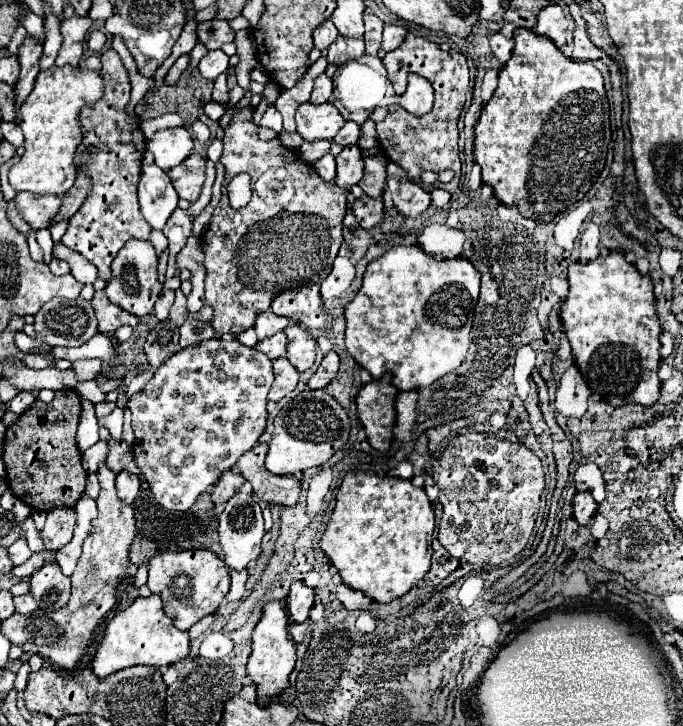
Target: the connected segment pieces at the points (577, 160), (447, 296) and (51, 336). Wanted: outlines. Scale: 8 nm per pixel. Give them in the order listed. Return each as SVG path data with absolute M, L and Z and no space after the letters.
M514 30L514 50L500 70L498 86L474 126L474 160L482 168L484 184L492 186L502 204L518 206L524 218L550 222L556 214L586 196L606 164L610 144L610 116L604 78L590 62L566 58L560 48L534 30Z
M394 246L368 264L362 288L344 308L346 348L352 358L374 378L390 372L398 390L418 390L430 386L440 376L456 370L466 358L470 342L464 340L468 340L472 330L478 288L480 272L472 270L472 264L466 258L436 260L424 254L418 246Z
M82 298L50 300L34 316L34 330L48 346L80 346L98 332L94 310Z

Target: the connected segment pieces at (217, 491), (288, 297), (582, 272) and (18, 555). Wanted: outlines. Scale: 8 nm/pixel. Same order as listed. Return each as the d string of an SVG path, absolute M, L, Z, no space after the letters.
M226 470L222 476L220 476L220 480L218 480L218 484L212 488L212 502L214 504L224 504L224 502L228 502L240 488L242 488L242 484L244 484L244 476L242 474L238 474L238 472L234 472L234 470Z
M310 284L296 290L286 290L272 300L270 310L278 316L286 316L288 320L312 330L312 328L330 328L332 314L324 308L320 298L320 286Z
M610 252L608 256L598 256L596 260L582 264L574 262L568 266L568 282L570 292L562 302L560 318L564 332L570 340L574 362L582 372L586 384L592 392L600 394L612 406L622 404L642 404L654 406L660 398L660 380L658 380L658 364L660 364L660 324L656 318L656 300L652 292L650 276L640 276L638 270L626 262L622 252Z
M18 538L18 540L8 548L8 554L10 554L10 560L12 560L12 564L14 564L14 566L24 564L24 562L32 556L32 552L28 550L28 546L26 546L26 540L24 540L24 538Z

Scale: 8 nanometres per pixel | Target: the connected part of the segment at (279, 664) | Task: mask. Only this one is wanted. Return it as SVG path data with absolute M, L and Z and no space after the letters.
M270 602L262 608L262 620L252 632L252 654L248 658L248 676L258 688L258 704L268 706L272 698L280 696L288 688L288 676L296 664L294 640L288 634L288 616L284 602Z

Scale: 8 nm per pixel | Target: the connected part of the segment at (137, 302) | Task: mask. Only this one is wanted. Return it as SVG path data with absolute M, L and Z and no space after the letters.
M130 240L126 246L122 246L122 250L112 262L112 280L106 284L106 296L110 298L110 302L118 304L122 310L138 318L148 316L154 310L154 302L162 290L162 284L158 282L156 264L158 264L156 250L150 242Z

